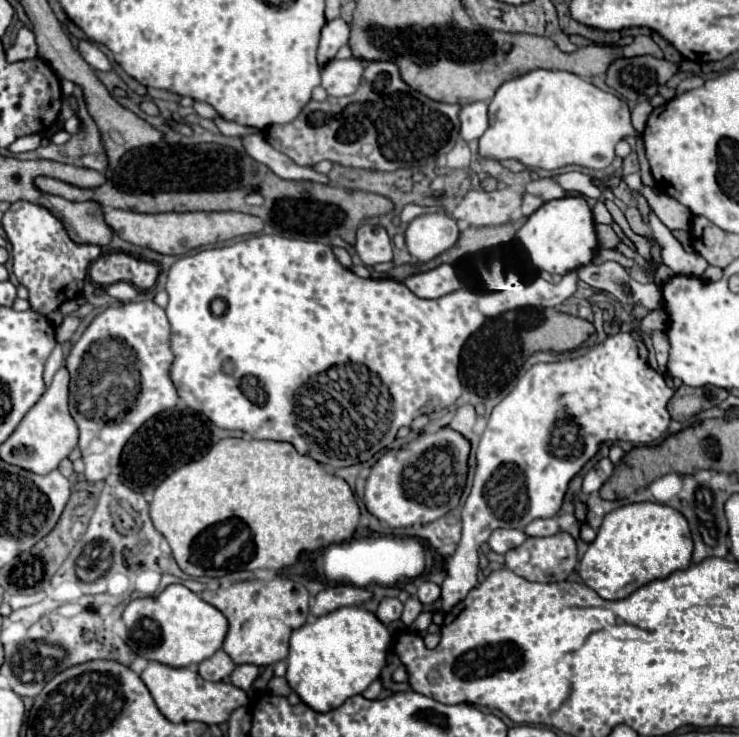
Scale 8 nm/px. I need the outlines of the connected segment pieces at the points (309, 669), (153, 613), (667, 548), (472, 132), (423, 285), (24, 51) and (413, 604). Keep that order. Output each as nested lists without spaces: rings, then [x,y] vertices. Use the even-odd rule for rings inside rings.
[[[349,606],[319,616],[315,622],[303,624],[291,634],[287,658],[287,682],[301,700],[317,710],[329,712],[341,706],[347,698],[361,694],[375,678],[379,678],[391,634],[387,626],[369,610]]]
[[[183,584],[167,586],[157,598],[137,598],[127,604],[135,616],[129,620],[127,644],[145,660],[155,660],[171,668],[187,668],[215,654],[227,634],[227,618],[211,604],[201,600]]]
[[[635,502],[625,504],[613,512],[609,512],[597,532],[597,538],[589,544],[585,556],[579,562],[579,576],[581,580],[593,588],[601,598],[605,600],[623,600],[635,590],[639,590],[643,584],[649,584],[657,578],[667,578],[669,574],[677,570],[685,570],[691,566],[693,556],[693,540],[689,532],[689,524],[685,522],[685,516],[677,512],[671,506],[665,504],[653,504],[653,502]]]
[[[473,102],[461,108],[459,112],[459,136],[465,142],[481,138],[481,134],[487,130],[487,104],[485,102]]]
[[[441,264],[429,272],[407,276],[403,284],[419,298],[439,298],[461,288],[455,270],[449,264]]]
[[[21,28],[15,38],[15,44],[7,50],[7,60],[17,62],[17,60],[25,60],[25,58],[35,58],[35,56],[37,56],[35,34],[31,28]]]
[[[409,598],[409,600],[405,602],[405,610],[403,610],[401,620],[403,620],[405,624],[411,624],[411,622],[421,614],[421,610],[423,610],[423,604],[421,604],[417,598]]]

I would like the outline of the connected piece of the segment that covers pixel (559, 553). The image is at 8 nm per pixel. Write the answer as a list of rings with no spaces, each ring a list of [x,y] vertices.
[[[557,532],[547,538],[527,538],[521,546],[517,546],[505,554],[505,566],[525,580],[561,582],[577,566],[577,542],[567,532]]]

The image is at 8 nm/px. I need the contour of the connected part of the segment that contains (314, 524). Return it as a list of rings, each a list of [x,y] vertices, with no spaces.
[[[223,438],[219,440],[209,452],[207,456],[203,456],[201,460],[189,462],[181,468],[177,468],[171,476],[167,476],[157,488],[155,488],[155,496],[151,502],[151,520],[155,524],[155,528],[167,538],[171,550],[173,550],[173,558],[177,562],[177,566],[189,574],[189,576],[223,576],[227,572],[237,572],[237,570],[259,570],[259,568],[269,568],[269,570],[283,570],[287,566],[293,566],[299,556],[303,552],[315,552],[321,546],[329,546],[333,542],[345,542],[349,538],[353,538],[357,526],[359,526],[359,518],[361,518],[361,510],[355,502],[353,490],[349,488],[349,484],[333,474],[327,474],[319,462],[315,462],[309,456],[301,456],[293,444],[289,442],[275,442],[275,440],[247,440],[247,438]]]

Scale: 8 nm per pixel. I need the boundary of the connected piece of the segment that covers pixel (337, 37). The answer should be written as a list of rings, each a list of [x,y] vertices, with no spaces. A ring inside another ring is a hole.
[[[341,18],[327,22],[321,30],[321,42],[319,42],[319,52],[317,52],[319,66],[325,66],[329,60],[333,60],[337,50],[345,46],[347,40],[349,40],[349,26]]]

